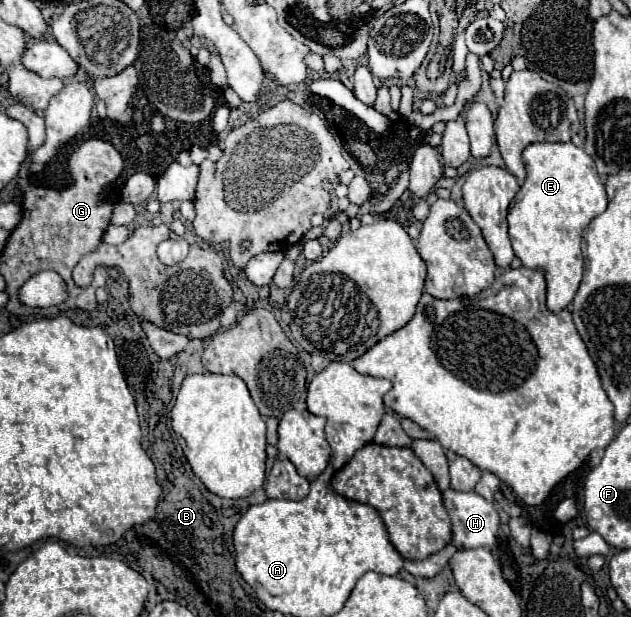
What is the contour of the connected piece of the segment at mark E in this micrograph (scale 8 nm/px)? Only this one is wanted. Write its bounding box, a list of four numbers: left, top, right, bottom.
[507,142,607,312]

